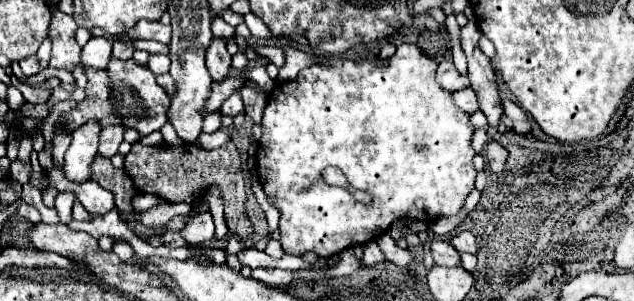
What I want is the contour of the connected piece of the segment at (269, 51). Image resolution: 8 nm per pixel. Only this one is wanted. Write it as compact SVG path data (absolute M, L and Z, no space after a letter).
M258 46L255 51L258 55L267 57L277 68L281 68L285 63L285 55L281 48L275 46Z

